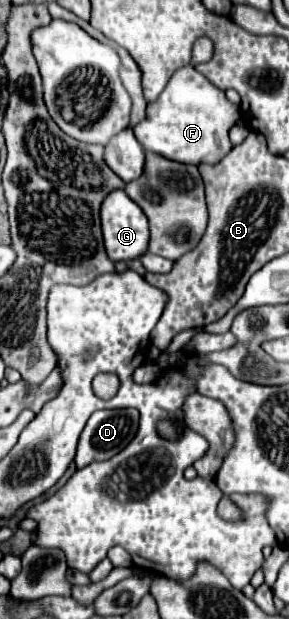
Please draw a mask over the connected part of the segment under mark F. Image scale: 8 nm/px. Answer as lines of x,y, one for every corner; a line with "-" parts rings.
184,66
174,72
174,76
170,78
170,82
164,88
164,92
160,94
160,98
156,102
148,104
146,118
138,126
134,126
134,134
144,150
160,154
168,160
176,160
182,164
194,164
194,166
218,164
232,148
228,132
236,124
238,118
240,118
240,106
228,102
224,92
220,88
216,88
214,84
206,82
206,78
202,78
202,74
194,70
194,66

